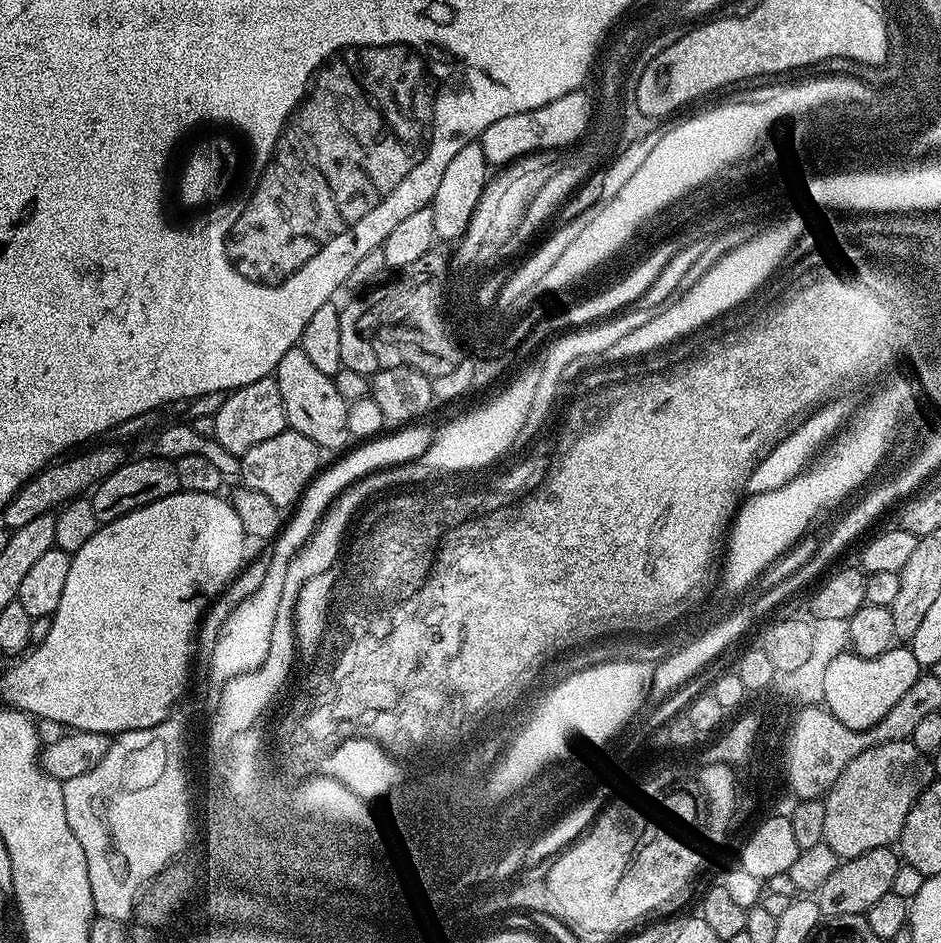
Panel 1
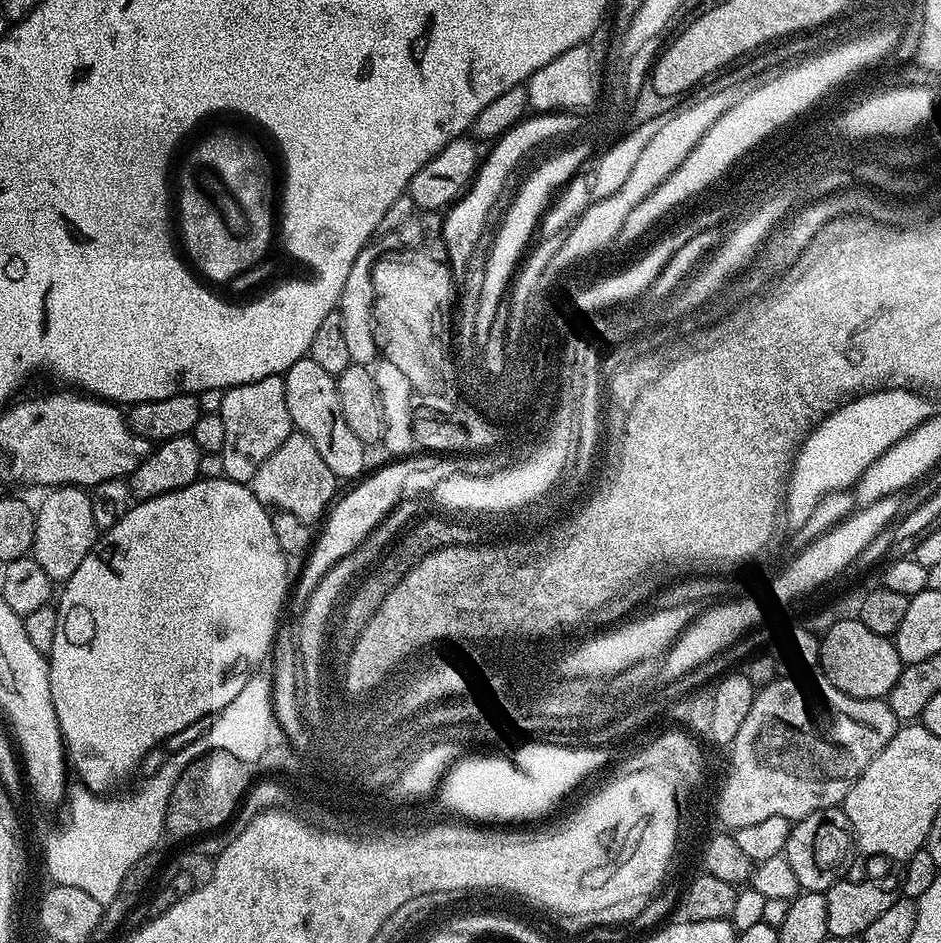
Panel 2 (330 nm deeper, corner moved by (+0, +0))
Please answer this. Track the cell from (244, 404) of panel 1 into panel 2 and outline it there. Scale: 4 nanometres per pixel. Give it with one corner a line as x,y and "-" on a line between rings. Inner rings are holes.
283,375
267,376
249,384
235,385
223,393
218,413
225,426
225,444
220,452
224,476
238,484
247,485
258,474
258,466
286,442
294,429
286,404

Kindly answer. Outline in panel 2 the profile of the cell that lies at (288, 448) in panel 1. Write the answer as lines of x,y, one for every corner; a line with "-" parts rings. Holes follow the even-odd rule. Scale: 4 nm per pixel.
293,431
286,442
282,442
282,446
266,458
266,462
258,466
258,474
254,474
250,487
260,503
269,509
298,514
298,518
307,524
315,525
329,511
337,495
336,484
338,477
332,473
330,466
326,466
316,444
300,432

